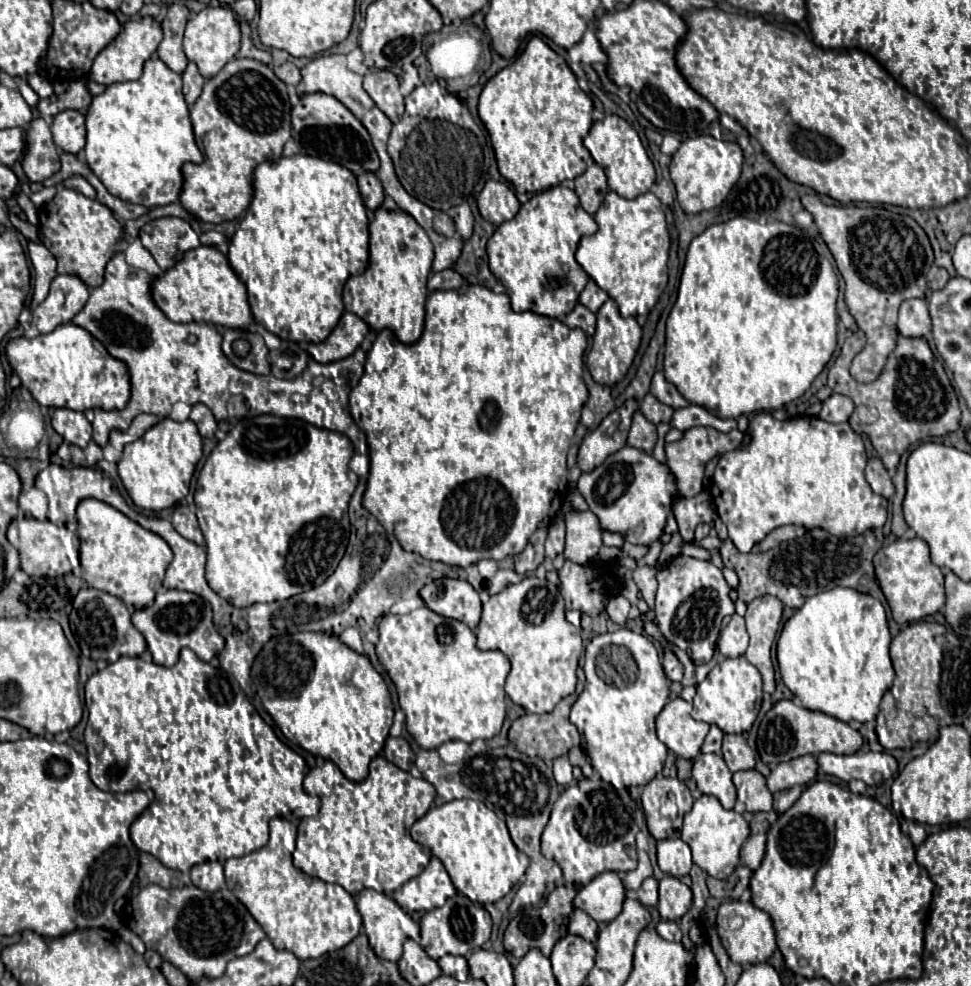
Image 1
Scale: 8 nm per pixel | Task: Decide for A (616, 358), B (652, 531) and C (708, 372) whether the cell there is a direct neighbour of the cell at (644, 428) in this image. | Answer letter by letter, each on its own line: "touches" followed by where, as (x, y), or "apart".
A: apart
B: touches (639, 449)
C: apart

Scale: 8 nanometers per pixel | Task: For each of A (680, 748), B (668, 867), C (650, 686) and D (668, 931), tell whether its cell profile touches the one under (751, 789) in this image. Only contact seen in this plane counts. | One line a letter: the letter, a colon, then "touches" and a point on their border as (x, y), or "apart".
A: apart
B: apart
C: apart
D: apart

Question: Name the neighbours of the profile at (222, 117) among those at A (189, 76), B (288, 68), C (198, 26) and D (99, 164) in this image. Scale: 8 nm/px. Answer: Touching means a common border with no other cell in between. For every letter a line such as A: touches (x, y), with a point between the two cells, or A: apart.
A: touches (199, 93)
B: touches (280, 78)
C: touches (220, 70)
D: touches (189, 161)

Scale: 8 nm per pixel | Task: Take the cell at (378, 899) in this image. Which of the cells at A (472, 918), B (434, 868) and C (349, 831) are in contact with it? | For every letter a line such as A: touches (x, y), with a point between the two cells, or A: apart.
A: touches (419, 930)
B: touches (400, 906)
C: touches (375, 890)

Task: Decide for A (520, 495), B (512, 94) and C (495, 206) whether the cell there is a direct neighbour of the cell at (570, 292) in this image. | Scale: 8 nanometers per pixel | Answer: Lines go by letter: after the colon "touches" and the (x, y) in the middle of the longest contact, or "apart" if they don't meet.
A: touches (528, 310)
B: touches (548, 188)
C: touches (510, 218)

